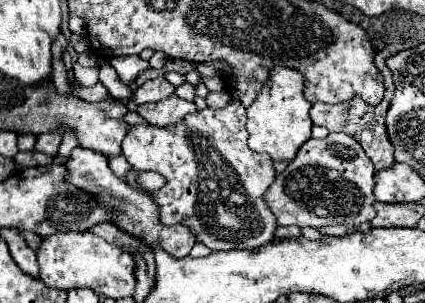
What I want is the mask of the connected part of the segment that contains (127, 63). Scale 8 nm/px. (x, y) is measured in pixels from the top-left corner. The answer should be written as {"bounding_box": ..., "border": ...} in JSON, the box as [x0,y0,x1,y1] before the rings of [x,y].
{"bounding_box":[110,55,150,85],"border":[[[132,55],[132,57],[116,57],[116,59],[110,59],[110,65],[116,69],[118,73],[118,79],[124,83],[124,85],[130,85],[136,75],[140,71],[146,71],[150,69],[150,65],[146,61],[142,61],[138,55]]]}

